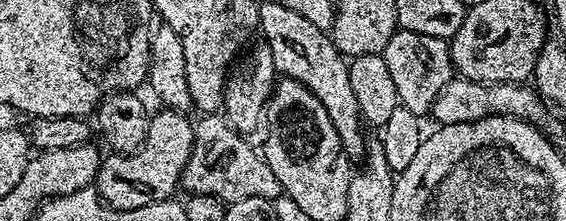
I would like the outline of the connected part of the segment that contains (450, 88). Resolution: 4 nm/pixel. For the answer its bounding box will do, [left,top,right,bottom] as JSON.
[430,76,546,126]

